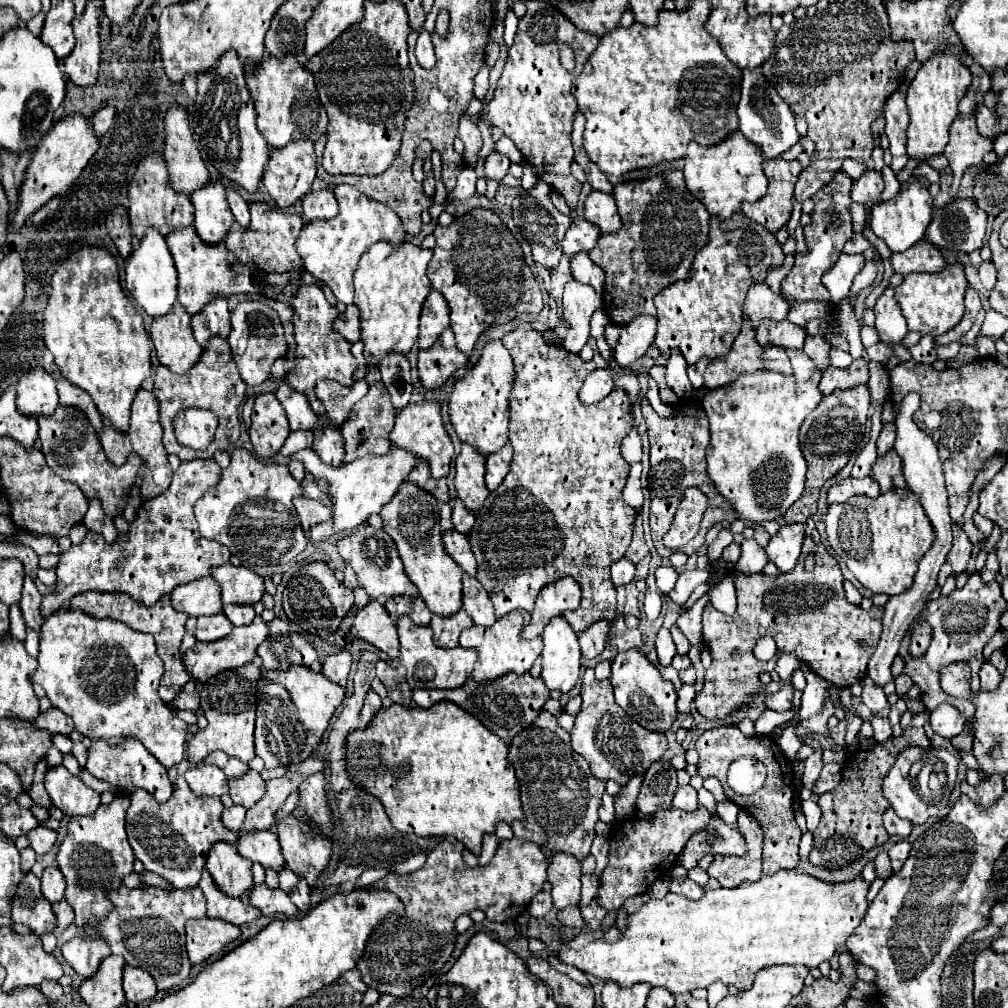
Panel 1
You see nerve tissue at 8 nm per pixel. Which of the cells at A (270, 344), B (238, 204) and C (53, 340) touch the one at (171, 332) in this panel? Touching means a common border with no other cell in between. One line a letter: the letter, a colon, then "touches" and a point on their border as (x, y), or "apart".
A: apart
B: apart
C: touches (149, 338)

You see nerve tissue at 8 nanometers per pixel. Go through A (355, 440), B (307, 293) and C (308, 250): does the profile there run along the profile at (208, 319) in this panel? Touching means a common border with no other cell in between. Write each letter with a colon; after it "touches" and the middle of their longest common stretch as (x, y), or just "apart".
A: apart
B: apart
C: apart

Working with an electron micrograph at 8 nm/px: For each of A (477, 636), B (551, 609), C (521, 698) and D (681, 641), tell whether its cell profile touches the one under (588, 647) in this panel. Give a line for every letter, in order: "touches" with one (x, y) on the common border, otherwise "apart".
A: apart
B: apart
C: apart
D: apart

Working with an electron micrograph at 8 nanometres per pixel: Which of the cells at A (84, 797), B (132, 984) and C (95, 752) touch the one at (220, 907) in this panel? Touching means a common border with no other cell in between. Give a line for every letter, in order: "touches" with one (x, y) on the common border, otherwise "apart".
A: apart
B: apart
C: apart

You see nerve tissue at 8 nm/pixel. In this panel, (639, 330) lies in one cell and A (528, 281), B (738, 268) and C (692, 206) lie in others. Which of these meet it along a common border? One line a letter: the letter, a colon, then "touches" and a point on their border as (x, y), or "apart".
A: apart
B: touches (655, 329)
C: touches (636, 316)

